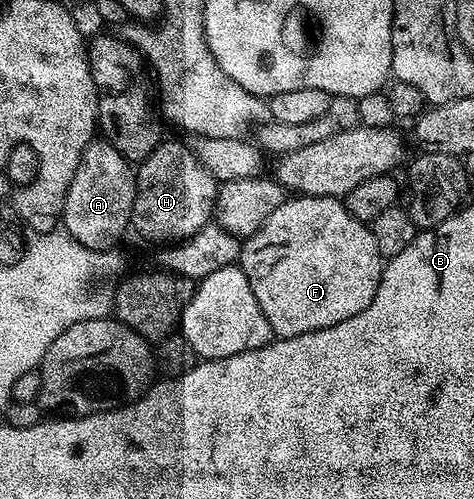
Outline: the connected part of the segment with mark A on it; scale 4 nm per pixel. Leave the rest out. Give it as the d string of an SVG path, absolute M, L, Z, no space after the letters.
M94 139L81 152L79 167L65 192L64 230L88 249L109 251L125 232L130 232L137 178L134 166L104 139Z

